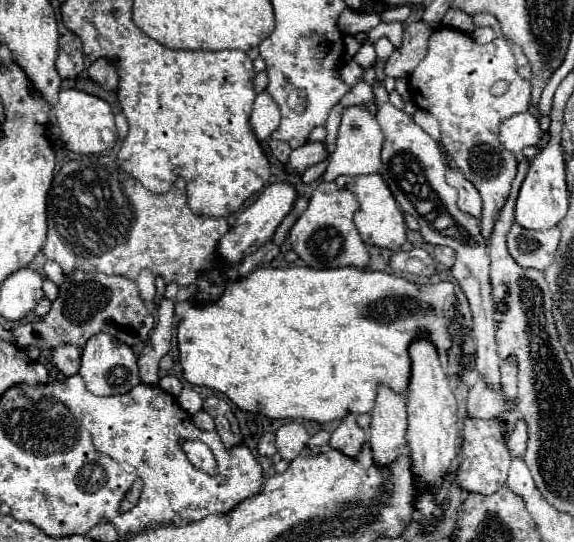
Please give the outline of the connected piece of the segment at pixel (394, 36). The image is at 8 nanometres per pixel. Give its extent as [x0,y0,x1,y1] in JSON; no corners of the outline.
[368,22,402,48]

